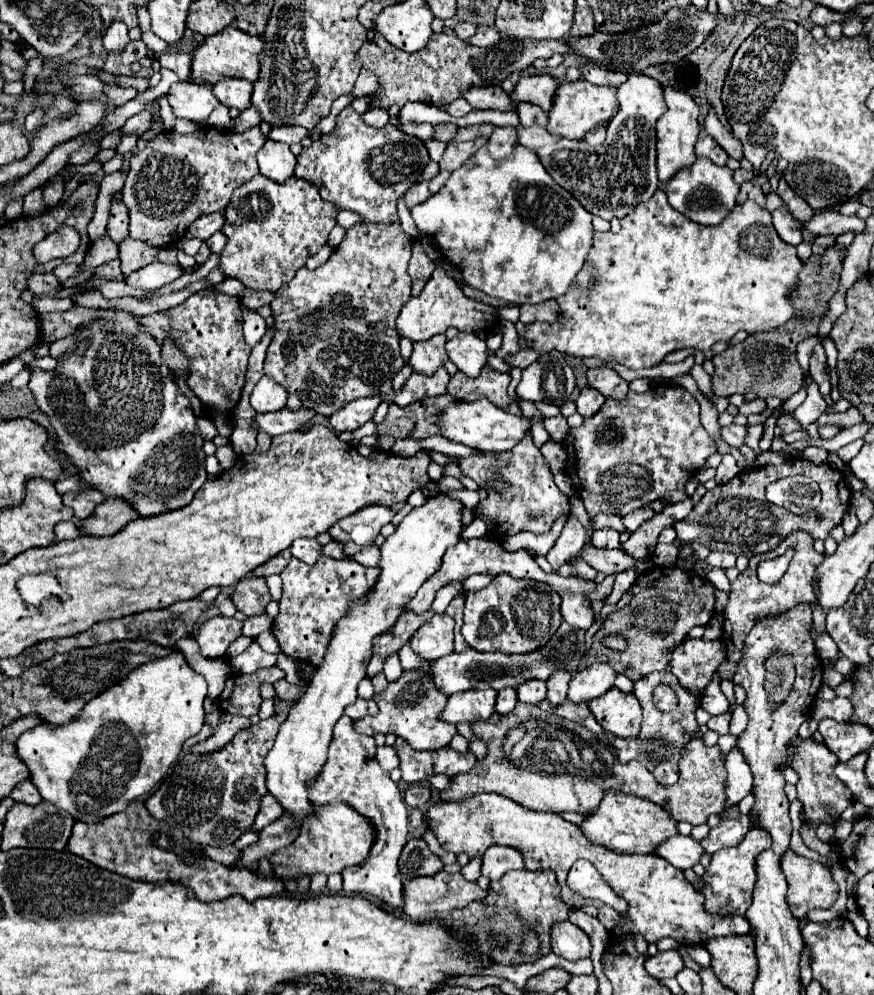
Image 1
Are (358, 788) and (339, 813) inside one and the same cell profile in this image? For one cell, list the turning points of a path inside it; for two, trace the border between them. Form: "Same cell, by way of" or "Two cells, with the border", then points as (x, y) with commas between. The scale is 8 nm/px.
Two cells, with the border (315, 805), (325, 806), (330, 804), (330, 802), (345, 802), (360, 812), (362, 816), (369, 818), (377, 836), (374, 839), (368, 857), (360, 864)

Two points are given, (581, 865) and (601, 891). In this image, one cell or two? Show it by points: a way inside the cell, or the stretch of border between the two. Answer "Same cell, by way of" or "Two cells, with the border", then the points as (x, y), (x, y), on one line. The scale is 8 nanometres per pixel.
Same cell, by way of (590, 881)

